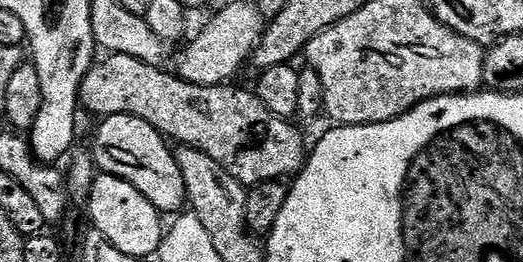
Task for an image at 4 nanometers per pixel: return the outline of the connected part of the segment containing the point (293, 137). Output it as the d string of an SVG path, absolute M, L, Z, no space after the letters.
M109 54L106 60L98 59L90 68L81 83L79 104L82 109L94 112L97 118L118 116L127 113L135 118L143 118L162 136L178 145L194 148L207 158L215 158L227 174L231 174L238 182L246 186L254 184L268 184L271 180L284 181L286 178L296 177L305 167L307 159L307 144L301 137L299 129L286 117L271 114L267 106L263 106L256 91L245 88L233 88L232 83L216 84L215 86L195 86L191 82L182 80L172 71L164 72L164 67L147 62L139 62L139 58L131 58L127 54Z

